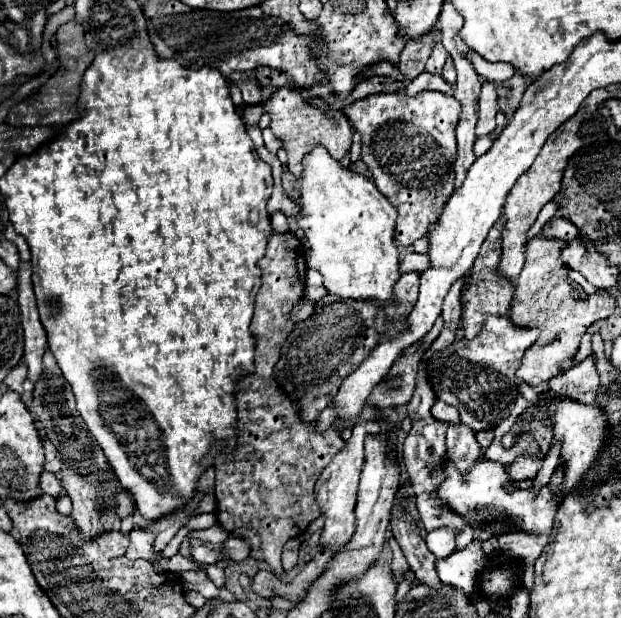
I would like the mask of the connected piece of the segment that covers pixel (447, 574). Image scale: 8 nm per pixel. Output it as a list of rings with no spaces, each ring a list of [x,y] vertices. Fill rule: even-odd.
[[[490,530],[478,532],[476,538],[474,538],[474,542],[468,546],[468,550],[458,550],[458,552],[454,552],[454,554],[448,556],[448,558],[436,558],[438,578],[440,578],[444,584],[460,586],[460,588],[466,590],[466,594],[472,594],[472,592],[476,590],[476,582],[478,582],[478,578],[480,578],[480,572],[482,572],[484,566],[486,566],[486,554],[484,554],[484,550],[482,550],[482,542],[490,540],[492,536],[496,536],[496,534],[492,534]]]

